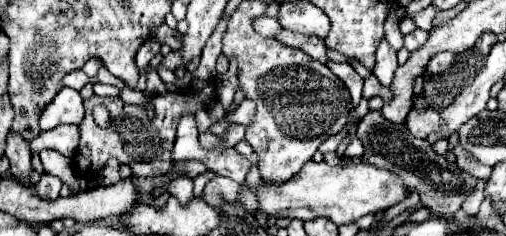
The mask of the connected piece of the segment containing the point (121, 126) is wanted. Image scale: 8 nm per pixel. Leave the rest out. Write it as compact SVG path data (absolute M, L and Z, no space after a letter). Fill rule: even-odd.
M202 82L196 84L194 92L182 94L182 92L166 92L164 96L154 96L154 116L146 114L144 106L134 106L134 104L124 104L118 96L116 98L102 98L102 96L92 96L84 100L86 116L82 124L78 126L80 130L80 146L76 152L76 168L80 174L98 174L104 170L106 162L110 158L116 158L120 164L126 164L132 168L134 176L160 176L168 172L172 166L170 162L170 152L174 146L174 136L176 136L176 126L182 114L186 112L196 112L196 110L206 110L206 106L216 98L214 84ZM96 104L104 104L110 112L110 126L100 128L94 118L92 118L92 108Z

